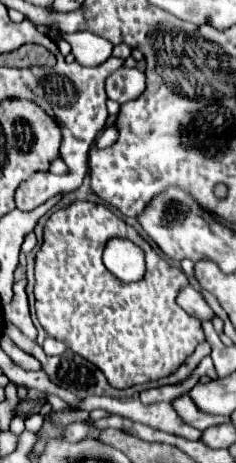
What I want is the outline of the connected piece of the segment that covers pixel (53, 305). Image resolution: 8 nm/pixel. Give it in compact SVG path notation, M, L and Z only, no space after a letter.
M75 201L55 211L45 223L43 245L35 255L33 293L37 319L45 333L99 367L113 387L125 389L175 373L205 337L201 321L175 303L177 291L187 285L185 273L169 265L145 241L145 281L117 281L101 261L111 237L141 241L139 233L107 205Z

